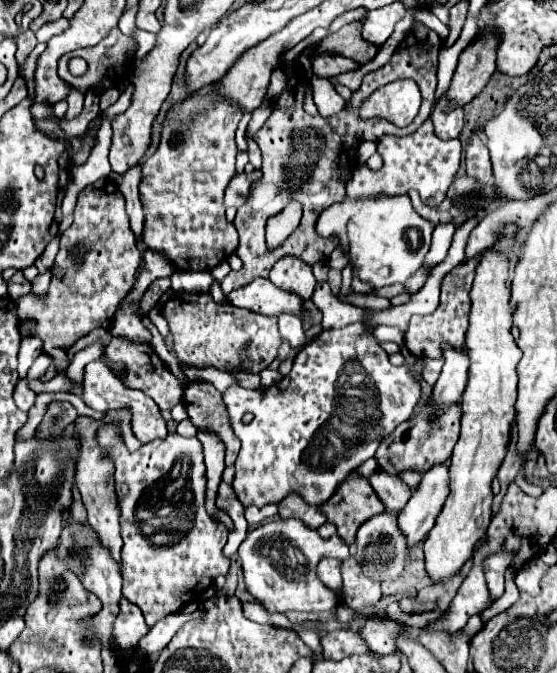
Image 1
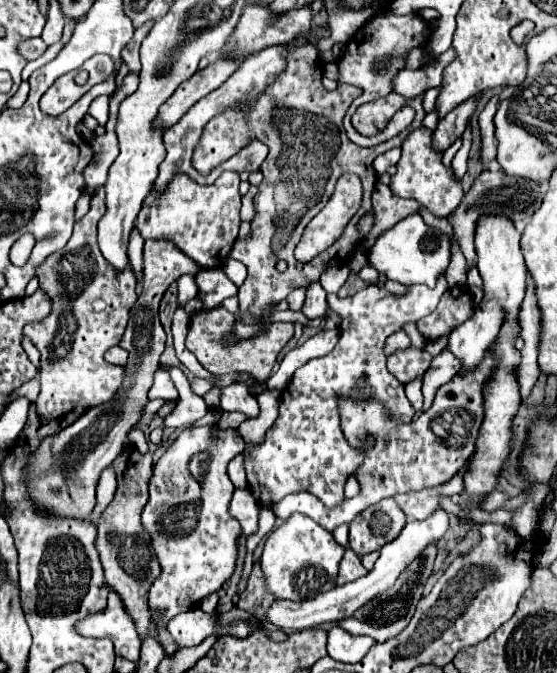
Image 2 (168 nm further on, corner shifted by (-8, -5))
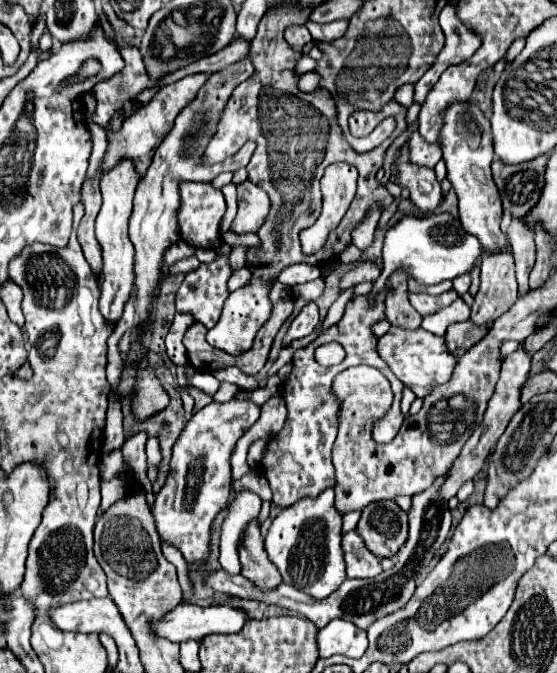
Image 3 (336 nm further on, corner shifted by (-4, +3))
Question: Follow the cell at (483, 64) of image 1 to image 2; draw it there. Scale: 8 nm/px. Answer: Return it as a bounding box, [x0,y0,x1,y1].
[431,98,477,152]

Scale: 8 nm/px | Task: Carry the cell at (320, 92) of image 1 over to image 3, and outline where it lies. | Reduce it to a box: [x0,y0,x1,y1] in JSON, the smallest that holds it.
[299,70,321,92]

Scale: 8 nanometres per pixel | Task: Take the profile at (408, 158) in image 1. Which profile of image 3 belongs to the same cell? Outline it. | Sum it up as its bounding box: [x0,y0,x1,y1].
[395,142,445,212]

